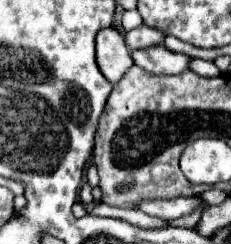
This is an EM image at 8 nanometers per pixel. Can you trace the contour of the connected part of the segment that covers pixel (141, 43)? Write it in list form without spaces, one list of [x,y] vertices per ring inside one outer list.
[[[138,26],[138,28],[130,30],[130,32],[126,32],[124,40],[126,40],[126,46],[130,50],[148,48],[148,46],[154,46],[154,44],[162,44],[164,42],[164,34],[156,32],[154,28],[148,28],[148,26]]]

